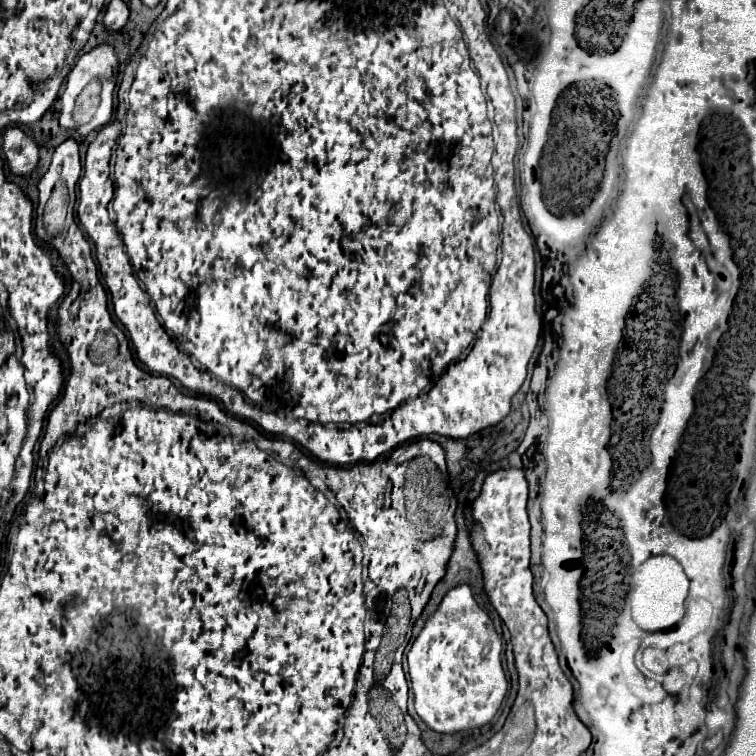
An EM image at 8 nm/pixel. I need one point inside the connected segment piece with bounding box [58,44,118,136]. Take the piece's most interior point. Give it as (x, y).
(99, 64)

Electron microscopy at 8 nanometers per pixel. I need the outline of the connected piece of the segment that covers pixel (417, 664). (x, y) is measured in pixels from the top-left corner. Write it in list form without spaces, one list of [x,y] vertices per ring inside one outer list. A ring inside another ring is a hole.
[[[468,586],[452,588],[440,602],[438,610],[426,620],[422,632],[408,652],[408,676],[414,692],[416,714],[428,728],[440,734],[454,734],[488,724],[508,692],[508,680],[502,670],[502,636],[496,634],[490,616],[476,604]]]

